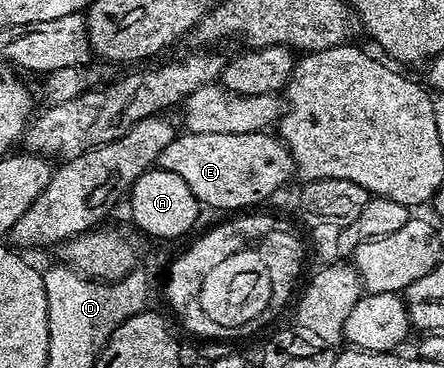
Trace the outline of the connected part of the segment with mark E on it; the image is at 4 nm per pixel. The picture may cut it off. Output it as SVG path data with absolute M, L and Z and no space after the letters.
M188 132L178 133L177 137L173 138L171 144L167 144L167 148L163 148L163 152L159 152L156 160L156 165L160 169L167 172L175 172L175 176L181 177L182 180L187 180L187 188L191 188L191 192L197 198L198 203L202 207L210 206L213 210L233 210L229 212L245 212L250 208L257 208L260 202L265 202L289 177L294 177L295 167L293 164L293 157L289 155L289 150L285 143L281 141L280 137L274 136L272 133L262 132L259 134L228 134L227 132L195 132L190 134Z

